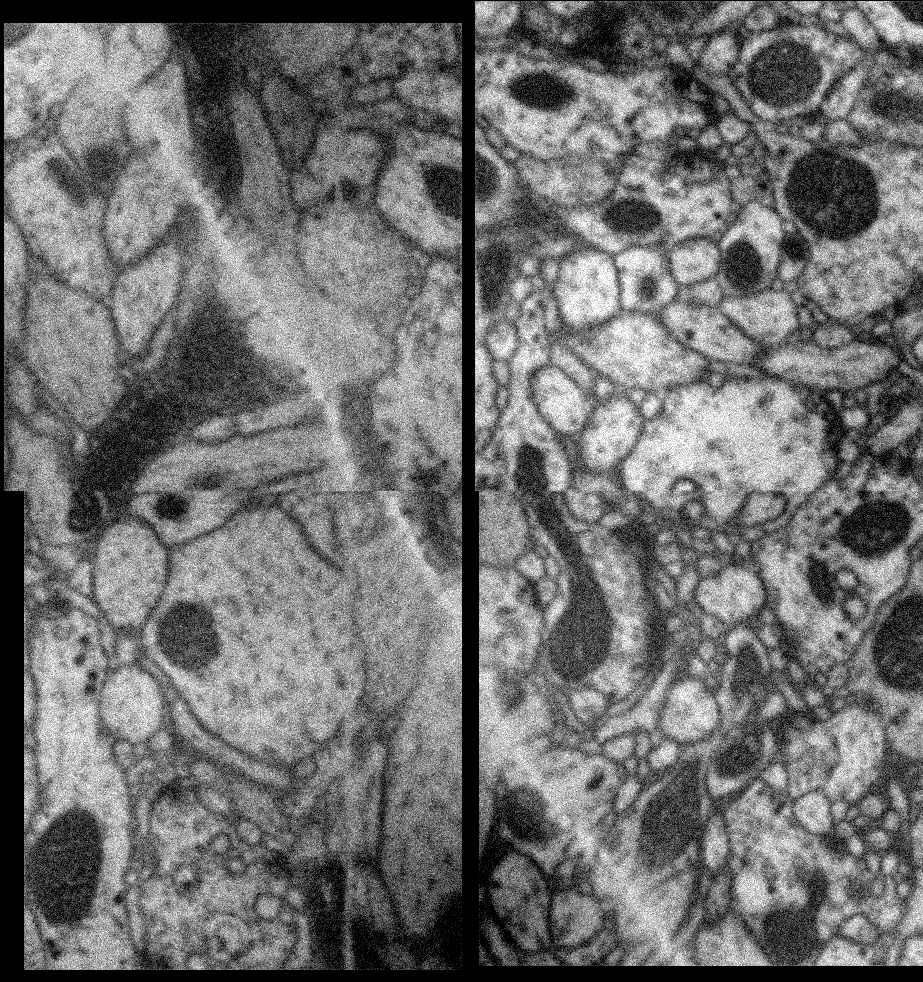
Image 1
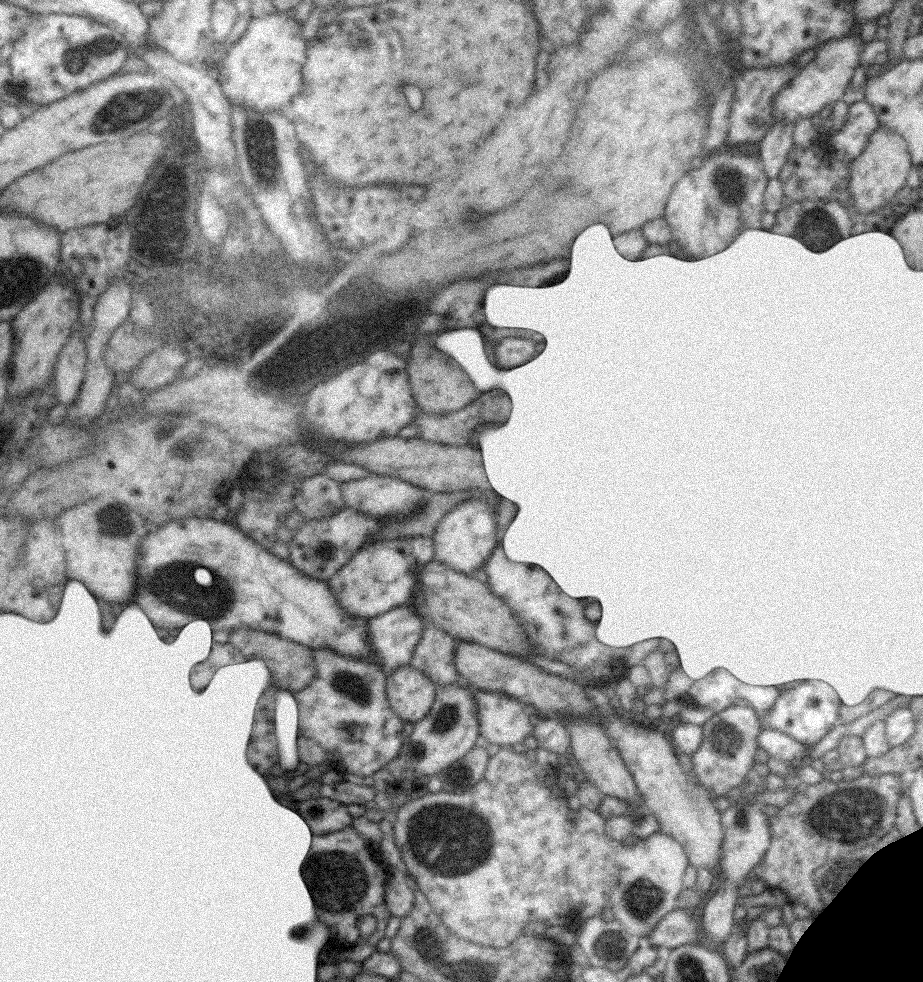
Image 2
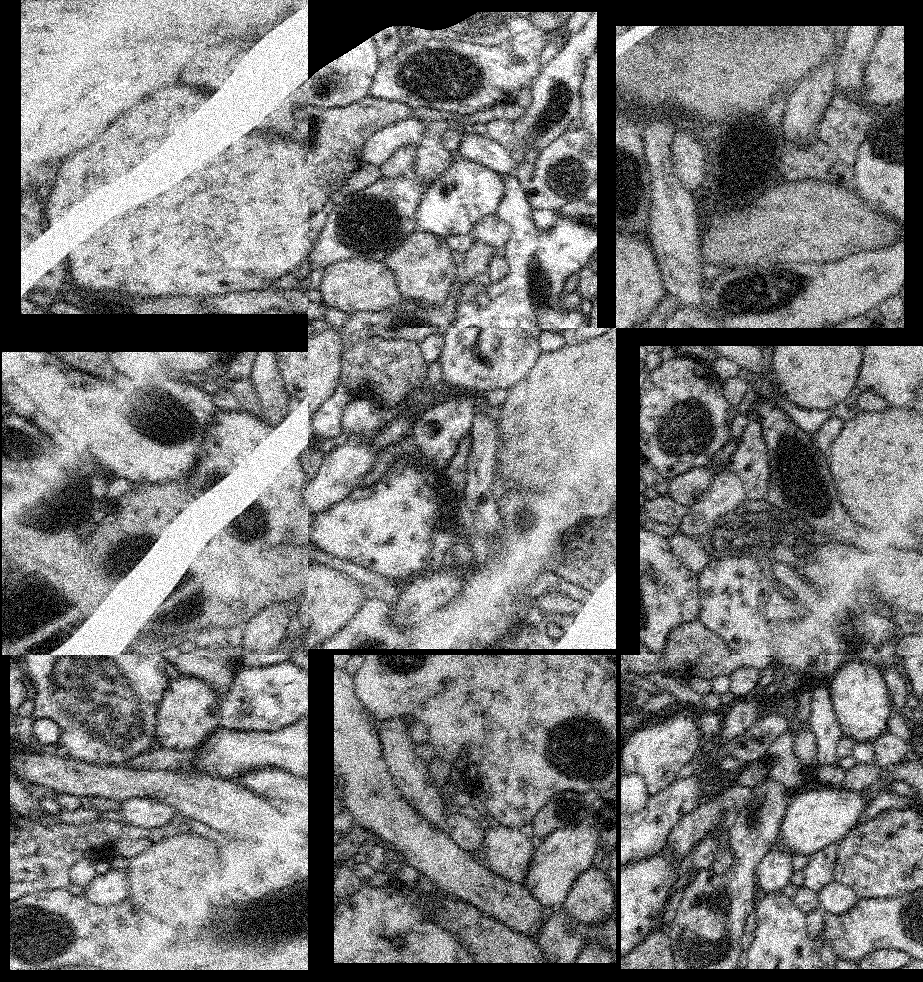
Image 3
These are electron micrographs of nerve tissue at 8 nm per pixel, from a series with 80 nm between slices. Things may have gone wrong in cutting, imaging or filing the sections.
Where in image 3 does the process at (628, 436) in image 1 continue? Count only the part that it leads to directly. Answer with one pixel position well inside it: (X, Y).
(188, 715)

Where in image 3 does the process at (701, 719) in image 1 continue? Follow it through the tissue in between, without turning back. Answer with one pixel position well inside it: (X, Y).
(810, 821)

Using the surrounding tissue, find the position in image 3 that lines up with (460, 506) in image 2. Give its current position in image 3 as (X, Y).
(182, 749)

